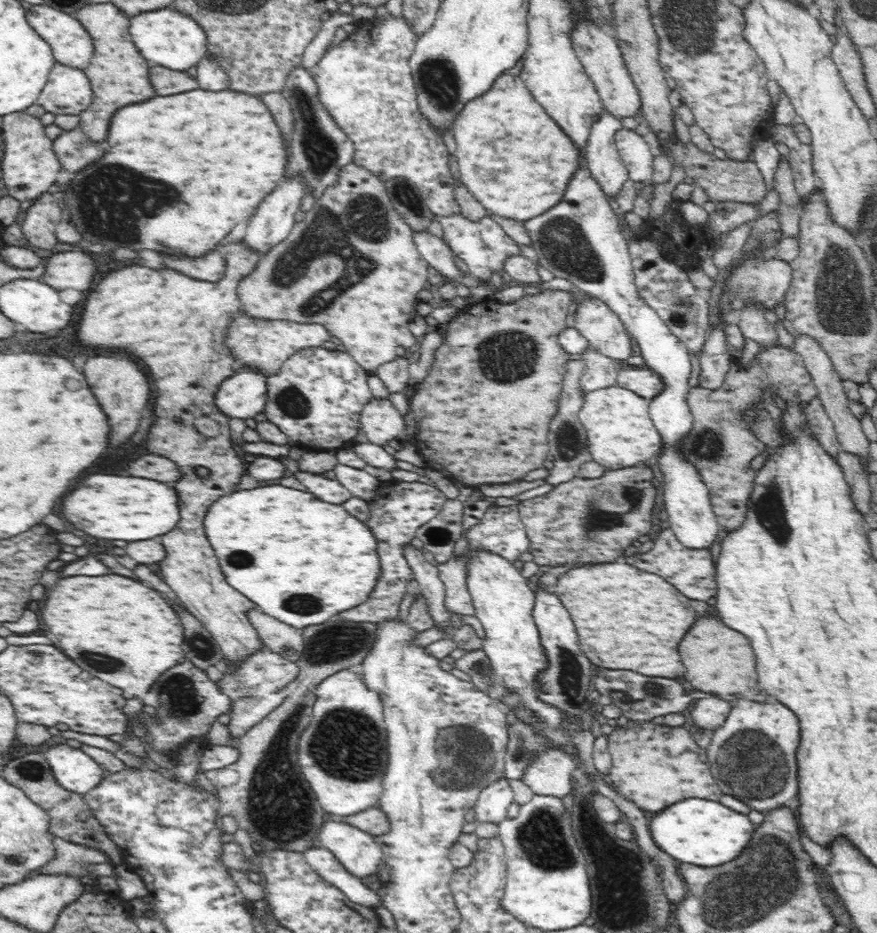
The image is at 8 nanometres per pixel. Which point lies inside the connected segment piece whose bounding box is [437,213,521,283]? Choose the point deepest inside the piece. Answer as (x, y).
(483, 245)

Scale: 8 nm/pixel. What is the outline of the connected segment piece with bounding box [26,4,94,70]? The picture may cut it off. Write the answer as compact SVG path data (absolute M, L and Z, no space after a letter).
M32 5L26 10L26 20L37 34L51 47L56 62L84 70L94 54L93 41L84 25L75 16L48 5Z

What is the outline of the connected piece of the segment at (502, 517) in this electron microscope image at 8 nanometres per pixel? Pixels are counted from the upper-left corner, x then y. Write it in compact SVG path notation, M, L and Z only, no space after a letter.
M492 504L480 522L466 531L466 540L468 540L467 550L487 550L518 564L520 564L518 561L520 555L531 550L530 540L527 537L517 505L498 506Z

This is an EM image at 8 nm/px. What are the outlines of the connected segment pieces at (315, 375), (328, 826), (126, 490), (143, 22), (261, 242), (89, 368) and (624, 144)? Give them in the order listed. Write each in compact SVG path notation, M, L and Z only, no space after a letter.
M323 346L299 350L283 362L277 373L268 376L269 400L263 412L267 421L280 427L291 443L297 442L319 450L342 449L345 442L350 442L358 434L362 410L373 400L367 384L368 375L367 370L346 351L326 350Z
M324 820L317 840L356 878L377 874L381 868L383 852L369 832L342 821Z
M92 474L66 496L62 506L66 520L86 534L104 540L150 540L174 530L180 520L178 494L174 488L134 476Z
M173 5L130 17L129 34L136 49L150 65L156 64L170 70L188 70L191 66L197 66L200 58L207 54L208 40L204 29L197 20L176 11Z
M300 176L298 178L288 178L282 184L278 184L278 188L270 196L264 198L264 202L258 206L255 214L245 222L242 241L248 247L256 249L258 254L262 256L273 246L286 239L294 226L294 214L300 209L300 200L307 192L306 188L305 181Z
M116 356L88 358L84 364L84 374L86 374L86 380L88 380L94 396L98 398L106 416L110 418L110 428L112 428L110 444L118 446L118 444L126 442L136 432L140 420L148 413L148 406L153 401L148 374L128 356L122 356L122 358L116 358Z
M622 128L614 135L614 140L629 178L646 185L654 172L652 169L654 157L650 153L650 146L642 137L634 130Z

